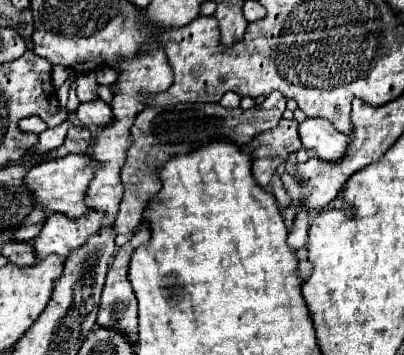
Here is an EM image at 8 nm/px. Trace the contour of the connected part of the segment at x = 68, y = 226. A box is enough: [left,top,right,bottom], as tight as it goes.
[33,211,105,259]

